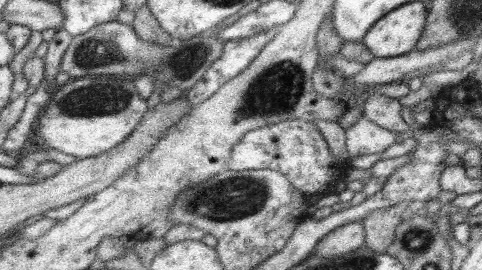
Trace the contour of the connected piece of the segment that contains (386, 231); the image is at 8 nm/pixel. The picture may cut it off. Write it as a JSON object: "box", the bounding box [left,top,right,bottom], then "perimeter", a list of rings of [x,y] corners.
{"box":[360,201,412,253],"perimeter":[[[400,201],[383,209],[371,210],[360,221],[364,227],[364,246],[375,253],[387,253],[401,214],[412,201]]]}

